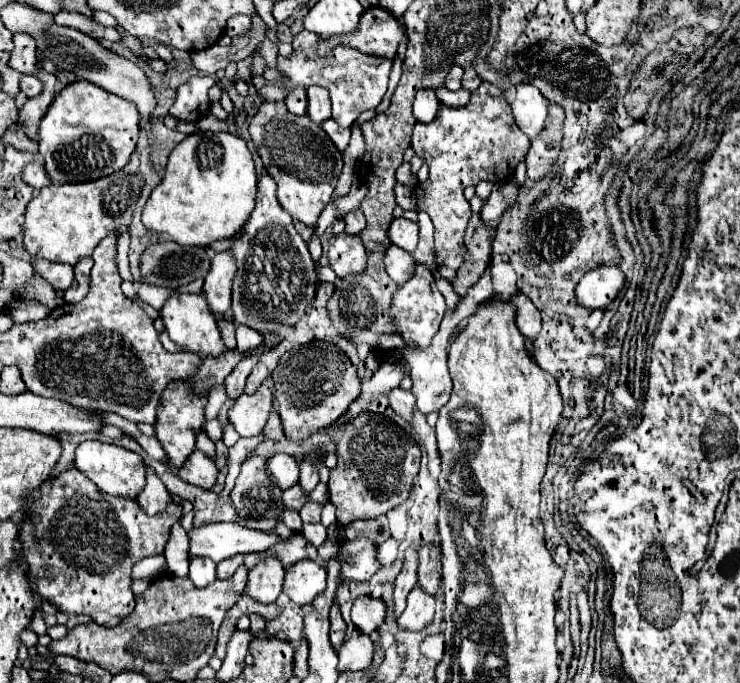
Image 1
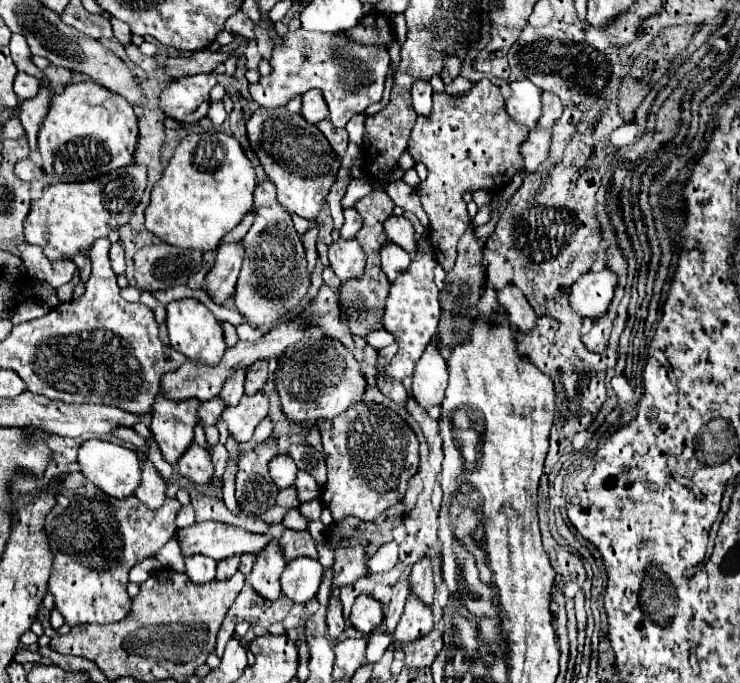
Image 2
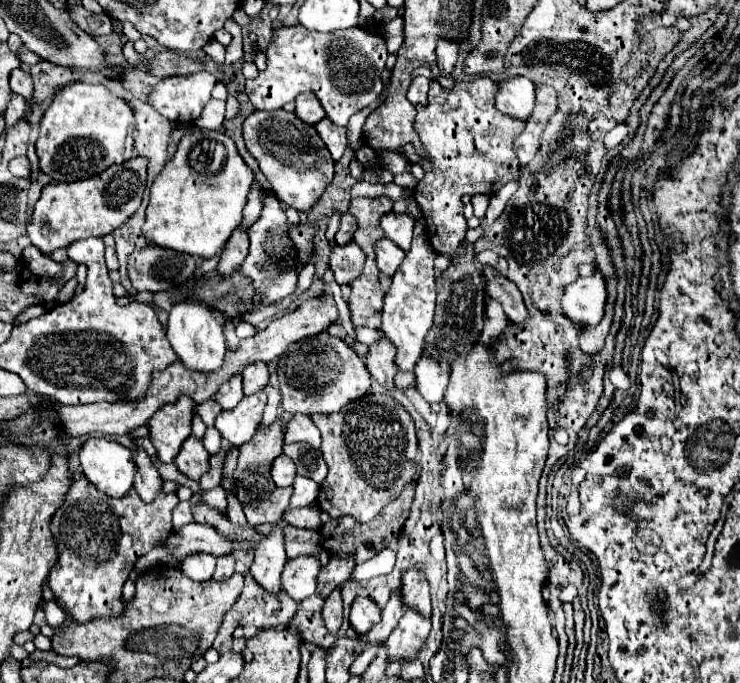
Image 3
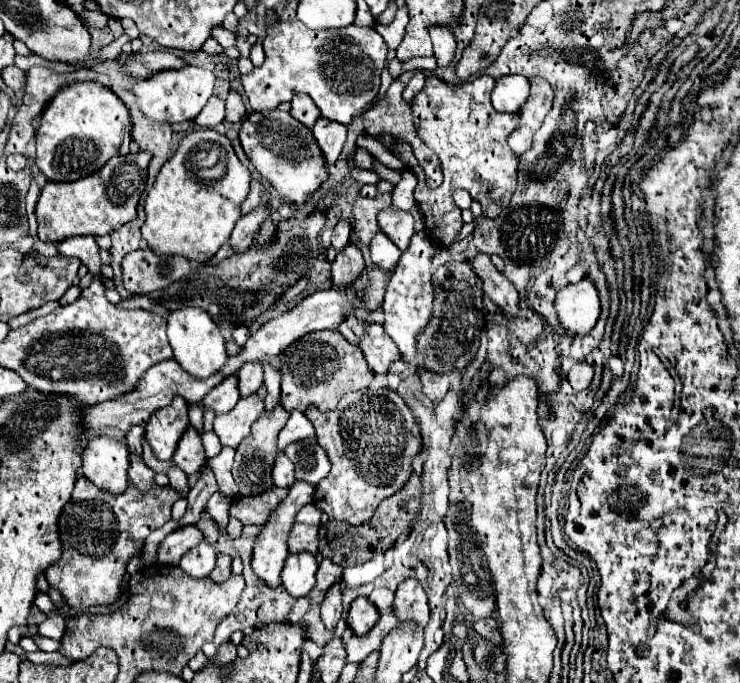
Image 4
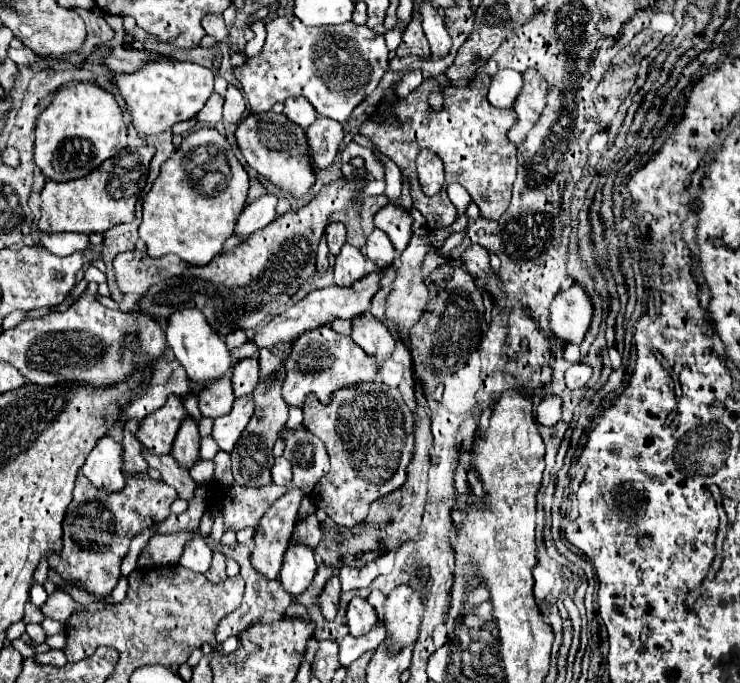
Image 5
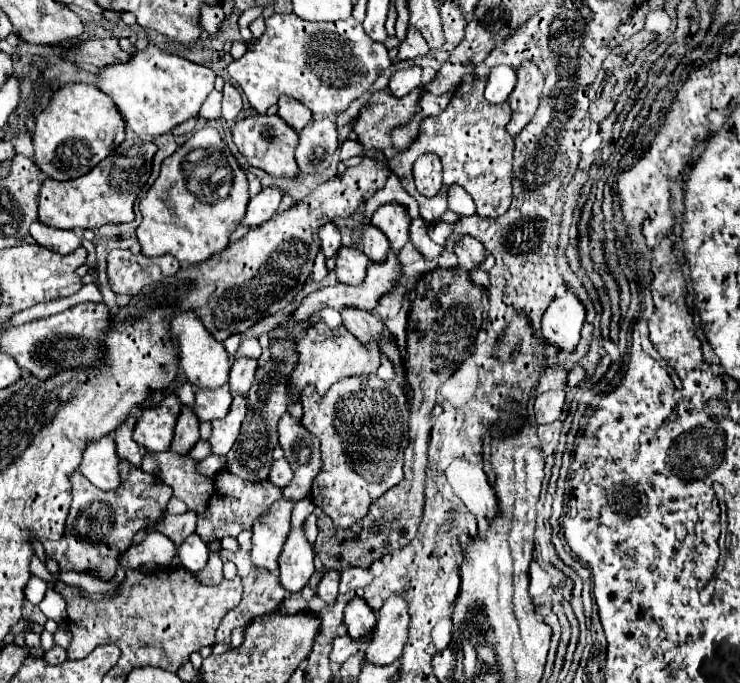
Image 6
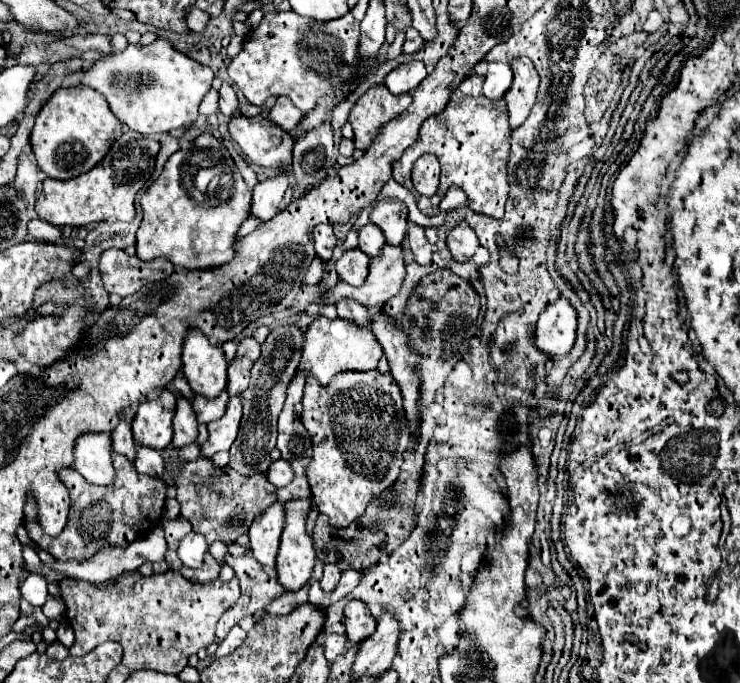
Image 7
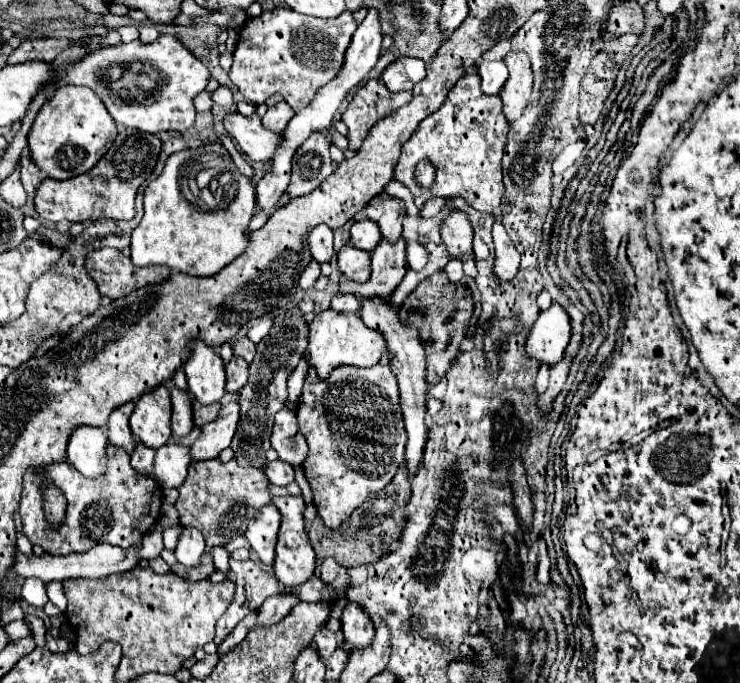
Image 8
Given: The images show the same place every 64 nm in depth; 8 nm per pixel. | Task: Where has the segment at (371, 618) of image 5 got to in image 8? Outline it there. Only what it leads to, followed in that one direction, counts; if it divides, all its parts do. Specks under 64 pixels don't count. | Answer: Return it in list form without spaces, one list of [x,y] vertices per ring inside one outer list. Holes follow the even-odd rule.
[[[354,602],[342,612],[342,634],[344,642],[352,648],[366,648],[374,640],[374,626],[370,616]]]

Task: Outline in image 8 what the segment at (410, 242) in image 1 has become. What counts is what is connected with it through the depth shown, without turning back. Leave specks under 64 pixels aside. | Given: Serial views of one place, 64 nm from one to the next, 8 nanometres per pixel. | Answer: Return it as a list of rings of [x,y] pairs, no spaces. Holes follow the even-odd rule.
[[[386,194],[374,196],[374,200],[364,208],[366,216],[374,220],[380,228],[380,234],[388,240],[398,240],[402,234],[402,218],[404,218],[404,208],[400,200],[394,200]]]

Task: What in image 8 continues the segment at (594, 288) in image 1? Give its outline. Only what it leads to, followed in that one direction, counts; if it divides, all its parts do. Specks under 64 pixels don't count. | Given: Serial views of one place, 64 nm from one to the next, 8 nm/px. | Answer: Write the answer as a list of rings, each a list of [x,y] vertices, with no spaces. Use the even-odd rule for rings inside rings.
[[[552,304],[534,322],[526,338],[526,354],[538,360],[540,364],[552,366],[562,360],[568,340],[570,340],[570,318],[558,304]]]

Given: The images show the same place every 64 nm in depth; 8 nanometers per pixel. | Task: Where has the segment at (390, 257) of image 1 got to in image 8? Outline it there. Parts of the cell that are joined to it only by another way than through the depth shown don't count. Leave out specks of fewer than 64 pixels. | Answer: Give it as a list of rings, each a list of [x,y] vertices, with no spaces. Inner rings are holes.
[[[360,218],[350,228],[350,240],[356,248],[372,252],[380,240],[380,230],[376,228],[376,224],[372,220]]]

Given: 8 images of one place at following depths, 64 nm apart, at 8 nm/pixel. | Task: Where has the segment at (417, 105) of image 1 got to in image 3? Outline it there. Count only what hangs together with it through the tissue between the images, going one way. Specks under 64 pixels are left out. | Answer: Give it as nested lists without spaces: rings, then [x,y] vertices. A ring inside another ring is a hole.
[[[416,76],[406,92],[406,98],[412,102],[412,104],[424,104],[424,98],[426,98],[426,92],[428,92],[428,78],[424,76]]]

